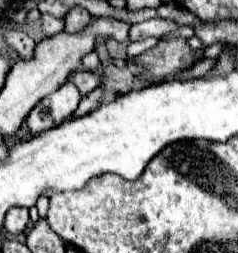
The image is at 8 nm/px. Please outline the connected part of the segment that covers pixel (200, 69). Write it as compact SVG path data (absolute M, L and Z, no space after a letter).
M201 58L191 70L181 72L175 78L199 78L199 76L205 76L207 72L211 72L215 68L215 64L217 64L217 58L209 58L209 60L207 58Z

